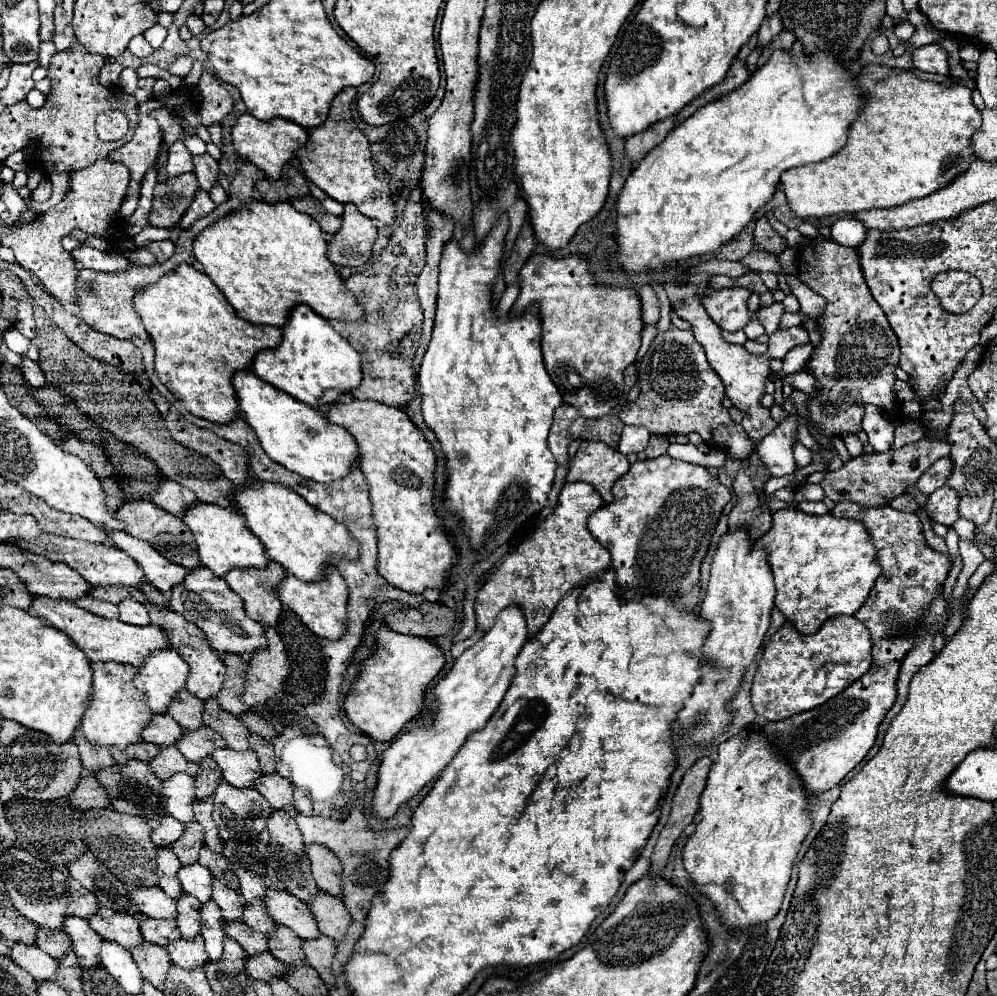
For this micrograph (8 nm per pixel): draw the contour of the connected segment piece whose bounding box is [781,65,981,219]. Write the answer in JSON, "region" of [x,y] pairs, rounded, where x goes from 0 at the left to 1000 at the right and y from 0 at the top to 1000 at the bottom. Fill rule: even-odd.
{"region":[[[884,65],[866,67],[858,81],[868,95],[868,103],[860,115],[860,121],[856,121],[852,128],[852,140],[848,148],[827,162],[797,168],[783,176],[789,206],[793,214],[803,220],[821,220],[846,214],[854,216],[868,210],[892,210],[908,206],[910,202],[930,198],[948,188],[958,176],[966,174],[972,168],[974,160],[978,160],[972,138],[976,136],[976,130],[984,126],[984,113],[974,101],[976,91],[972,87],[948,87],[944,83],[924,81],[914,71],[892,69]]]}

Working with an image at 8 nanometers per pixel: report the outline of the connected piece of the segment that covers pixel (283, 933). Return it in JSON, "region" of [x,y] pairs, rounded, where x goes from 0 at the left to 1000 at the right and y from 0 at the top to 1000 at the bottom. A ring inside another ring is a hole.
{"region":[[[276,929],[276,935],[270,939],[270,955],[274,961],[286,969],[304,969],[302,961],[302,943],[286,929]]]}

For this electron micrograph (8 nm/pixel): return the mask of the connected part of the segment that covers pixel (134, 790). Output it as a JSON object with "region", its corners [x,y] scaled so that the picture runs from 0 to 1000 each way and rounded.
{"region":[[[129,762],[125,768],[117,770],[101,770],[95,778],[99,788],[107,794],[111,800],[111,810],[117,816],[129,816],[129,818],[139,818],[147,822],[159,822],[165,816],[165,806],[161,804],[161,784],[153,780],[149,768],[139,762]]]}

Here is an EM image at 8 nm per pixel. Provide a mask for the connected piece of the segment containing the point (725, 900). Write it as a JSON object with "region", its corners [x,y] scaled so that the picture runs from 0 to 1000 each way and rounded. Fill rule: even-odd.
{"region":[[[757,728],[747,736],[725,744],[719,754],[719,762],[713,768],[711,782],[703,798],[697,836],[689,842],[685,852],[685,870],[693,887],[711,901],[729,935],[747,937],[755,929],[773,925],[783,911],[797,860],[813,832],[813,824],[807,816],[809,796],[799,784],[799,776],[795,776],[795,772],[791,772],[779,756],[775,756],[775,750]]]}

